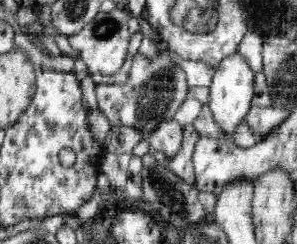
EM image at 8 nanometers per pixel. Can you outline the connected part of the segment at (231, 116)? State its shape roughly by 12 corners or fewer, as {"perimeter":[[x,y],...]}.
{"perimeter":[[237,52],[219,62],[208,105],[233,140],[247,120],[254,74]]}

